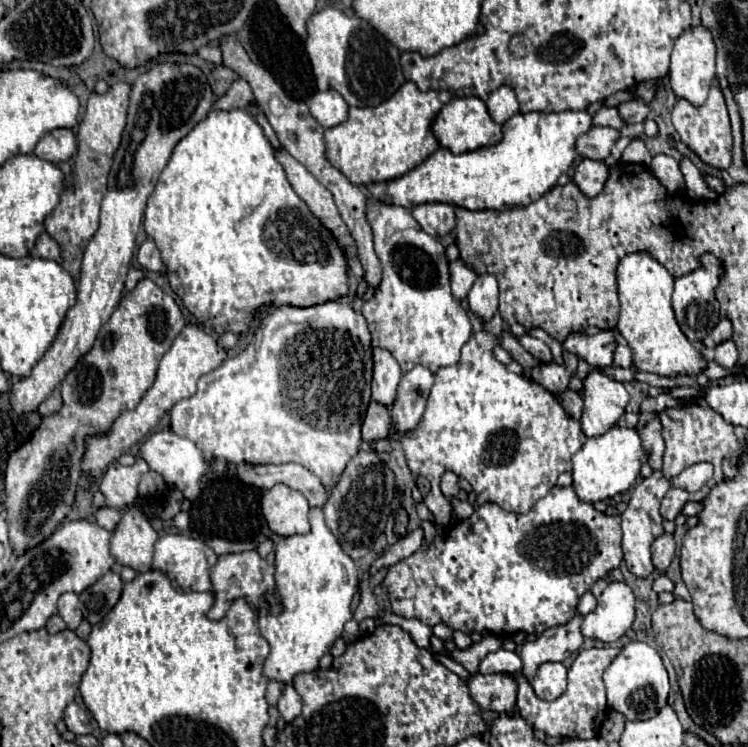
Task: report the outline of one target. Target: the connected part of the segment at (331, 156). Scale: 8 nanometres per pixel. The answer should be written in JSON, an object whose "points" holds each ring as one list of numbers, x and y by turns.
{"points":[[404,82,392,98,378,106,350,108,348,120,326,130,326,156,328,160,354,184,366,186,370,182,384,182,398,178,426,160,440,148,432,124,442,106,454,98,448,90,420,92,414,82]]}

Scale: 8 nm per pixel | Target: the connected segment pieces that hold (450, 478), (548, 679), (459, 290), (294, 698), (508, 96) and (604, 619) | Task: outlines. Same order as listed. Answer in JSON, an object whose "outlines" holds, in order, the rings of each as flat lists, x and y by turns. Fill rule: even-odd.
{"outlines":[[[444,472,444,476,442,476,442,482,440,482,440,488,442,488,442,494,448,498,448,500,452,500,452,498,456,498,458,496,458,476,454,474,454,472]],[[546,662,538,668,532,688,542,700,556,700,564,694,566,688,566,668,560,662]],[[458,258,450,264,450,282,452,282,454,298,458,298,458,300,466,298,466,294,472,288,474,280,476,280,476,272,464,260]],[[282,686,282,696,278,700,278,712,286,722,292,722,302,712,302,698,294,690,294,686]],[[500,86,500,88,496,88,496,90,490,94,490,98,486,100,486,106,488,106,490,116,492,116,498,124,504,124,504,122,510,120,514,114,518,114,520,102,516,100,516,94,512,92,512,88]],[[610,582,598,598,596,610,584,616,582,636,600,642,618,642,634,622,634,594,626,582]]]}

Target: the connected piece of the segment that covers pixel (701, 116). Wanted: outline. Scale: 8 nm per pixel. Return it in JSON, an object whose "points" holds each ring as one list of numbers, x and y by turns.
{"points":[[714,82,708,94,708,100,702,106,692,106,686,100,678,100,672,110,672,124,678,130,682,142,694,150,706,164,726,170,732,164,732,130,730,130,730,118,726,110,724,96,720,92,720,86]]}

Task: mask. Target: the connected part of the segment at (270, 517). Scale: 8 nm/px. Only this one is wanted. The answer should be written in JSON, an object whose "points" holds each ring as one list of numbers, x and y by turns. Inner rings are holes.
{"points":[[276,484,262,494,262,514,268,520,270,530,280,536,308,532,308,512,310,504,304,494,288,488,286,484]]}

